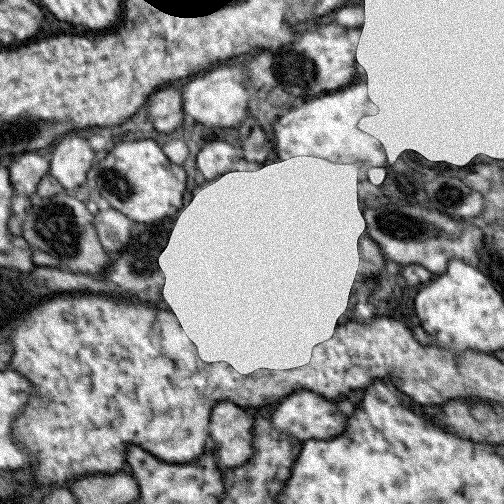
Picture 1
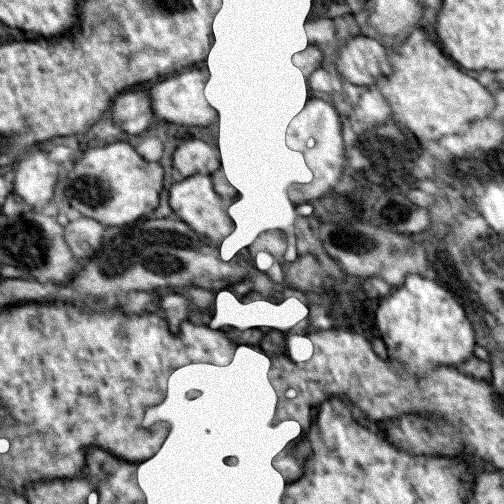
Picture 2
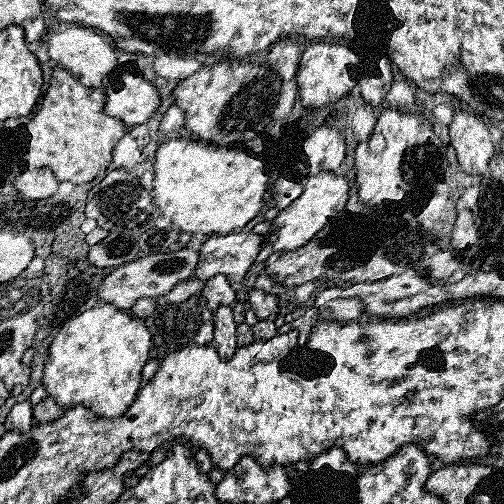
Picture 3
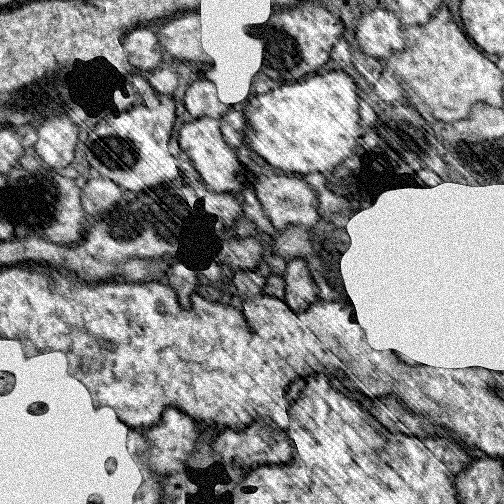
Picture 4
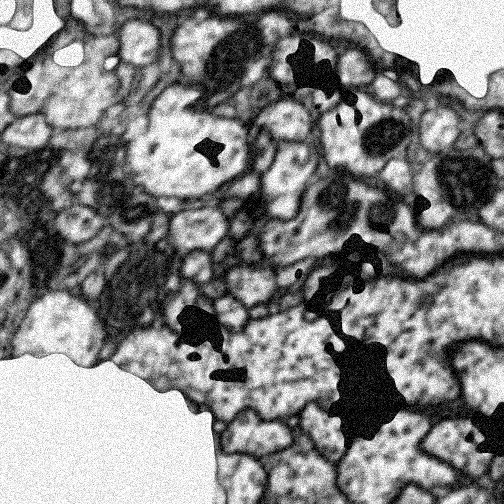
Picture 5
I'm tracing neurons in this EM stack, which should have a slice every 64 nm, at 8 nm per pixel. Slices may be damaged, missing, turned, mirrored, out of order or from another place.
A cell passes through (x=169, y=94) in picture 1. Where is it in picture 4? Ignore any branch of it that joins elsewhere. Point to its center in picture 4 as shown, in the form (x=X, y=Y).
(x=141, y=48)

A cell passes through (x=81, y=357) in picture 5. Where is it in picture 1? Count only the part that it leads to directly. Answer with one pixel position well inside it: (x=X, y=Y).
(x=461, y=310)

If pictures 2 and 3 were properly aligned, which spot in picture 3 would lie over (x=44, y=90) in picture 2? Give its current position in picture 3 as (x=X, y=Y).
(x=442, y=38)

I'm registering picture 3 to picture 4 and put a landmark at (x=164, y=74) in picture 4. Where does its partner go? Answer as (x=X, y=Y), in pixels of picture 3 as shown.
(x=362, y=111)

